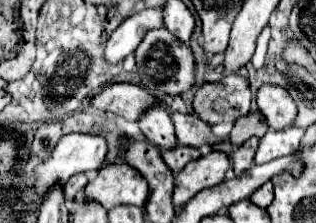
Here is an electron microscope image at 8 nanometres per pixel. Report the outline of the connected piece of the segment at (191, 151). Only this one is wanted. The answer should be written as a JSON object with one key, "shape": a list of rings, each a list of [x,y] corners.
{"shape":[[[179,145],[175,149],[161,149],[161,157],[163,157],[163,161],[169,165],[169,169],[173,173],[179,173],[191,159],[199,159],[201,153],[195,147]]]}

